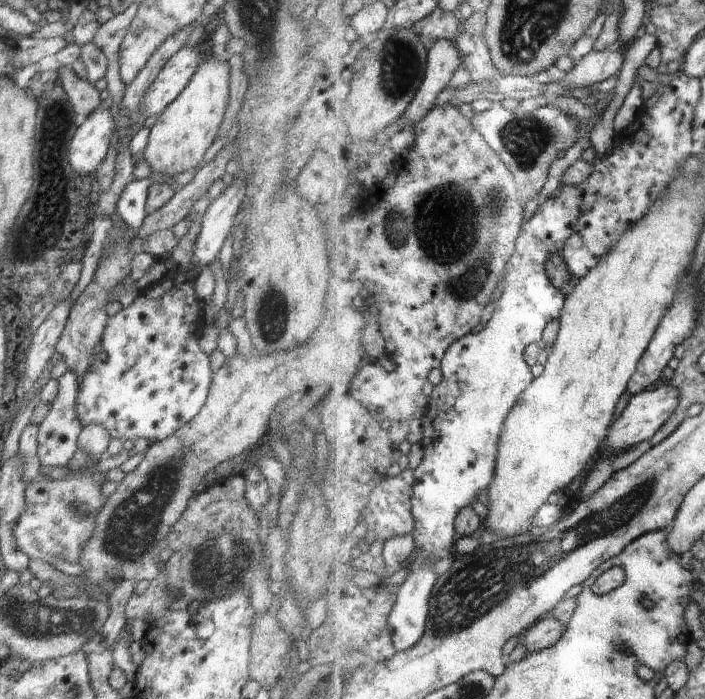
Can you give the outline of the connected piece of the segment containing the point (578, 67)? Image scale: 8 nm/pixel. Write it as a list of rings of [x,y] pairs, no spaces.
[[[593,49],[567,73],[565,81],[569,86],[589,87],[618,77],[626,64],[623,51],[598,51]]]

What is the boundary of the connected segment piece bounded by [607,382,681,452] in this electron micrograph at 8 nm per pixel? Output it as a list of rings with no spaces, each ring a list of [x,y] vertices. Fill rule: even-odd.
[[[660,382],[654,388],[634,395],[622,416],[614,423],[610,438],[607,438],[610,452],[627,451],[632,446],[638,446],[642,442],[652,440],[676,412],[680,402],[681,392],[670,382]]]

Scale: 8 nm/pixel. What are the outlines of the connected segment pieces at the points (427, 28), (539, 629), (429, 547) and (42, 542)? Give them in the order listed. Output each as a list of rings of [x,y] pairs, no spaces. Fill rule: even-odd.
[[[437,6],[437,9],[428,18],[422,19],[413,29],[421,36],[430,50],[439,40],[457,42],[462,32],[462,23],[463,20],[458,19],[453,11]]]
[[[547,616],[531,626],[523,639],[530,653],[541,651],[554,646],[564,635],[567,626],[562,621],[553,616]]]
[[[562,185],[538,206],[532,217],[525,220],[517,242],[517,253],[509,262],[499,294],[493,302],[494,313],[488,328],[461,338],[445,354],[441,366],[443,380],[435,386],[430,396],[428,414],[422,419],[424,434],[420,443],[424,458],[415,470],[417,481],[413,498],[413,513],[416,518],[414,534],[420,554],[414,560],[409,560],[411,565],[408,578],[399,590],[396,606],[389,618],[389,627],[393,631],[393,641],[398,652],[414,648],[425,637],[431,617],[432,592],[438,582],[433,562],[453,551],[455,541],[460,537],[457,532],[457,516],[467,506],[474,506],[480,492],[489,489],[497,477],[500,436],[504,432],[510,412],[513,412],[520,402],[520,396],[524,396],[524,392],[535,381],[532,367],[524,360],[524,352],[534,342],[542,342],[542,339],[546,338],[546,329],[551,322],[561,318],[567,301],[567,295],[561,292],[550,278],[547,264],[556,253],[564,251],[570,237],[578,232],[584,197],[585,190],[580,186]]]
[[[77,449],[69,462],[70,464],[87,464],[87,466],[78,466],[65,479],[40,478],[40,480],[25,485],[24,510],[13,526],[13,535],[16,548],[26,553],[30,560],[44,561],[52,565],[56,558],[61,558],[72,564],[79,562],[83,547],[87,545],[93,535],[96,517],[107,501],[107,496],[102,493],[102,486],[107,482],[106,472],[98,472],[97,464],[91,464],[91,454],[87,453],[86,449]]]

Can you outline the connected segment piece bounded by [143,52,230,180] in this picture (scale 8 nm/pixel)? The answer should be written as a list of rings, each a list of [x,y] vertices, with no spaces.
[[[207,52],[186,88],[157,116],[143,152],[143,160],[148,162],[152,175],[158,172],[167,180],[173,180],[180,172],[190,172],[200,166],[220,130],[228,106],[230,67],[227,62]]]

